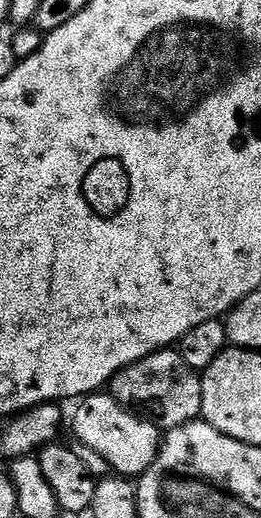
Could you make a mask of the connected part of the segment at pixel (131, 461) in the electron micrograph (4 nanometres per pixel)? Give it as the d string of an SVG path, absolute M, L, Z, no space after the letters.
M105 391L70 397L62 402L63 424L91 453L96 453L123 479L138 478L155 460L161 444L161 430L154 421L118 405Z

